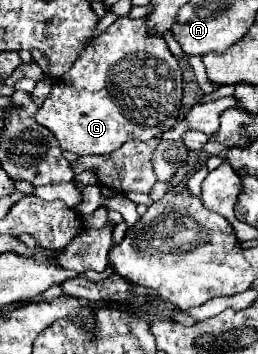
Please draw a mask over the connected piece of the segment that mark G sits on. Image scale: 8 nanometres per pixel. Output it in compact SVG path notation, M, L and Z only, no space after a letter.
M118 18L108 26L104 34L100 34L80 56L76 64L52 84L52 92L46 98L44 106L36 112L36 122L48 128L60 142L62 150L68 152L102 152L110 154L118 150L128 140L150 140L162 136L162 132L170 130L180 112L182 100L182 72L178 60L168 50L168 44L162 36L152 36L148 28L144 28L144 18Z

